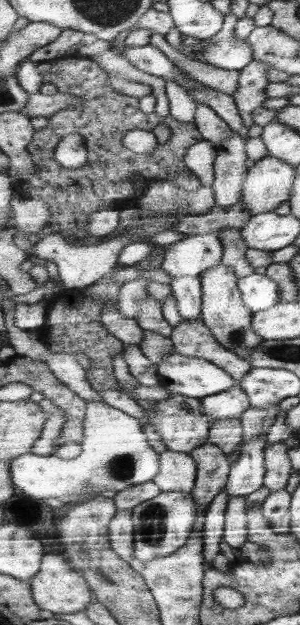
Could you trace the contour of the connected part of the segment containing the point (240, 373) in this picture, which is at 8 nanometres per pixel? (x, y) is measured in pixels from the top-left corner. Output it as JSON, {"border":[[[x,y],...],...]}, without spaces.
{"border":[[[186,319],[179,326],[174,328],[174,333],[171,335],[175,341],[175,351],[186,357],[198,357],[198,359],[204,359],[206,361],[212,361],[216,365],[220,365],[222,369],[226,369],[228,373],[232,374],[238,381],[236,386],[240,386],[241,381],[252,373],[255,369],[252,366],[251,361],[246,361],[244,357],[240,357],[238,353],[234,353],[234,350],[224,347],[219,342],[219,339],[215,336],[211,327],[205,323],[202,319]]]}

